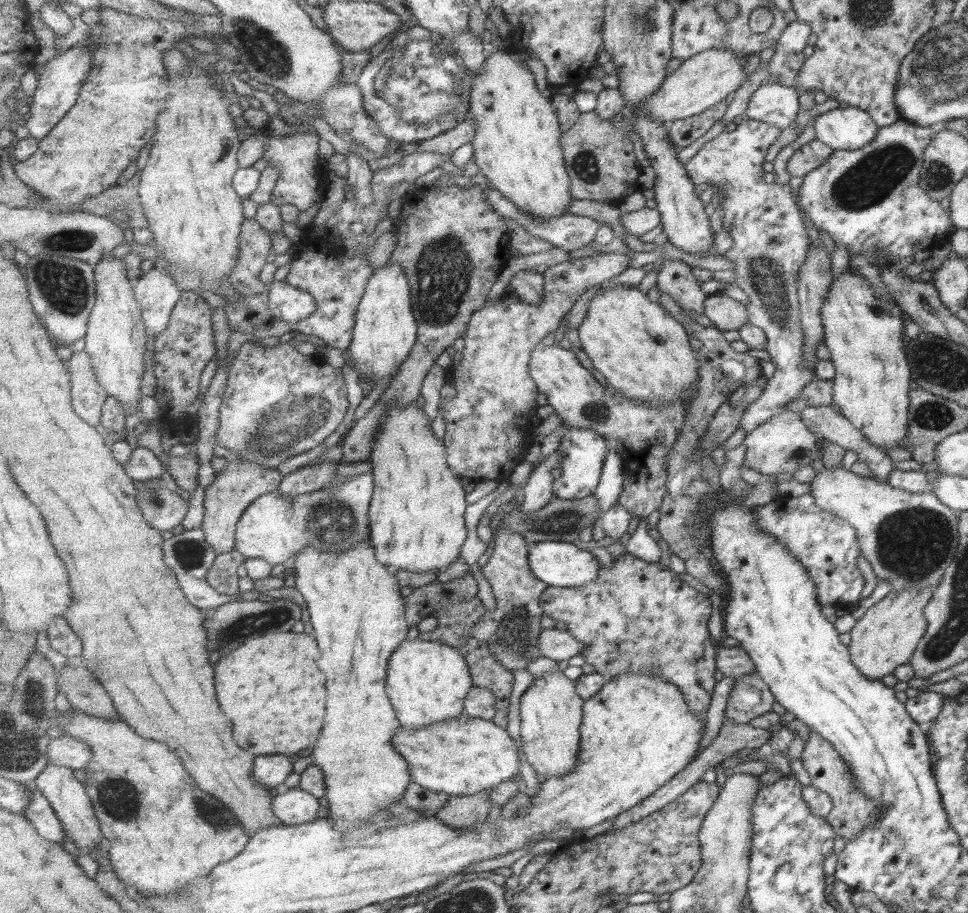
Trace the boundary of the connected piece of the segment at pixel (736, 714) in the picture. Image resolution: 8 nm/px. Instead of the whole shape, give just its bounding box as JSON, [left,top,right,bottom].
[725,674,774,724]

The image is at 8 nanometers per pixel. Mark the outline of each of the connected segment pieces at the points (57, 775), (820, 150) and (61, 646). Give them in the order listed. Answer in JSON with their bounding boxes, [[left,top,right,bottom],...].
[[35,764,106,854],[787,139,833,176],[48,617,85,657]]

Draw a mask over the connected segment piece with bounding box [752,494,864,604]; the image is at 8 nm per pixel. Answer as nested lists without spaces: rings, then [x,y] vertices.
[[[804,494],[798,497],[777,497],[769,504],[752,507],[757,518],[759,527],[774,535],[807,570],[808,576],[816,587],[816,594],[819,604],[850,604],[858,602],[864,590],[864,578],[857,567],[857,558],[862,555],[858,546],[858,537],[853,526],[842,520],[839,516],[826,510],[822,510],[811,494]]]

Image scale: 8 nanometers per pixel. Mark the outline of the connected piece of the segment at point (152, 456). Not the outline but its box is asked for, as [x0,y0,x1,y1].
[125,446,167,481]

